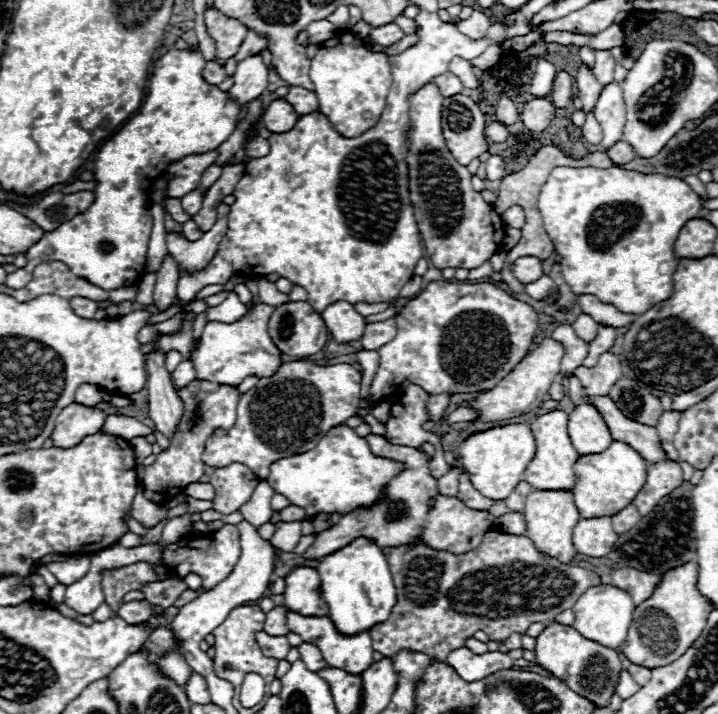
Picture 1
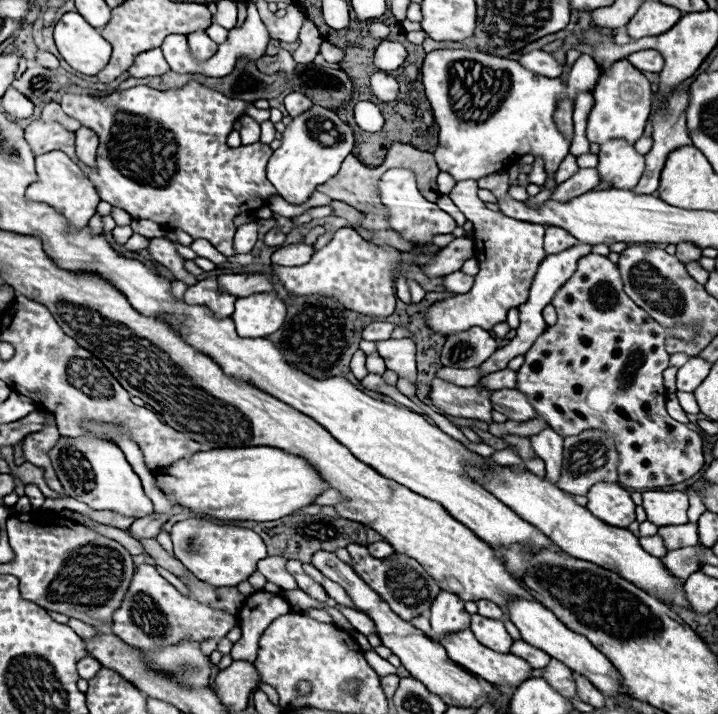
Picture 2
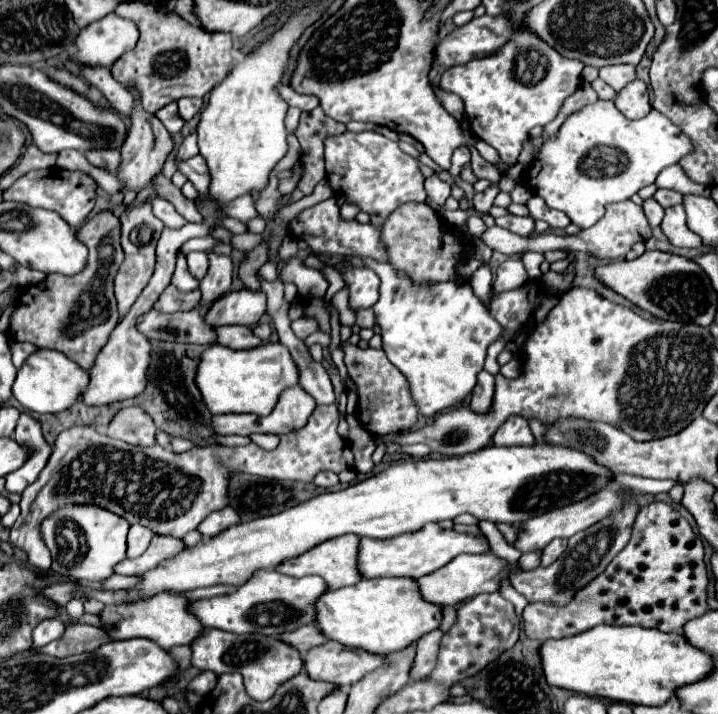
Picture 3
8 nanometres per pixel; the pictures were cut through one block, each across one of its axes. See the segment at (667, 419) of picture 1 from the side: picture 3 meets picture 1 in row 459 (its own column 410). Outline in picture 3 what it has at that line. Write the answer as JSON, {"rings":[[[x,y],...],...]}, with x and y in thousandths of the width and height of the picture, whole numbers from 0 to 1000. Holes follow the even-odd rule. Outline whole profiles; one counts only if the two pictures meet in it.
{"rings":[[[604,882],[604,885],[591,888],[585,894],[585,899],[579,899],[579,922],[577,922],[577,930],[574,930],[574,938],[571,938],[574,952],[585,952],[596,941],[602,941],[602,936],[607,930],[613,894],[616,894],[616,885]]]}

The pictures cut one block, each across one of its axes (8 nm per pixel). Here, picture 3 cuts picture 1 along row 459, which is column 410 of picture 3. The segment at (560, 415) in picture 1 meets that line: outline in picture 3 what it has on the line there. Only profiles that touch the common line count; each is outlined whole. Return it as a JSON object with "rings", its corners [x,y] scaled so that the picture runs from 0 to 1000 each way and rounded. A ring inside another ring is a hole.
{"rings":[[[593,734],[585,745],[571,745],[549,751],[540,756],[501,754],[499,768],[499,801],[504,810],[585,810],[593,807],[618,790],[624,790],[638,776],[671,776],[680,773],[677,754],[663,754],[655,748],[638,748],[632,742],[616,742],[610,734]]]}

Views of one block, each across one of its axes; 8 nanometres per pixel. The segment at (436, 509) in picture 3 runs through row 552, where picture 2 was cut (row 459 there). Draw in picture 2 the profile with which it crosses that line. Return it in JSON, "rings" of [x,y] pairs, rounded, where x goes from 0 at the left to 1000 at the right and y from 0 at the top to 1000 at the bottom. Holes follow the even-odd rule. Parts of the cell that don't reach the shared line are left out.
{"rings":[[[379,625],[273,633],[234,653],[214,655],[212,667],[240,703],[301,728],[387,728],[435,706],[437,697],[457,683],[429,647]]]}

